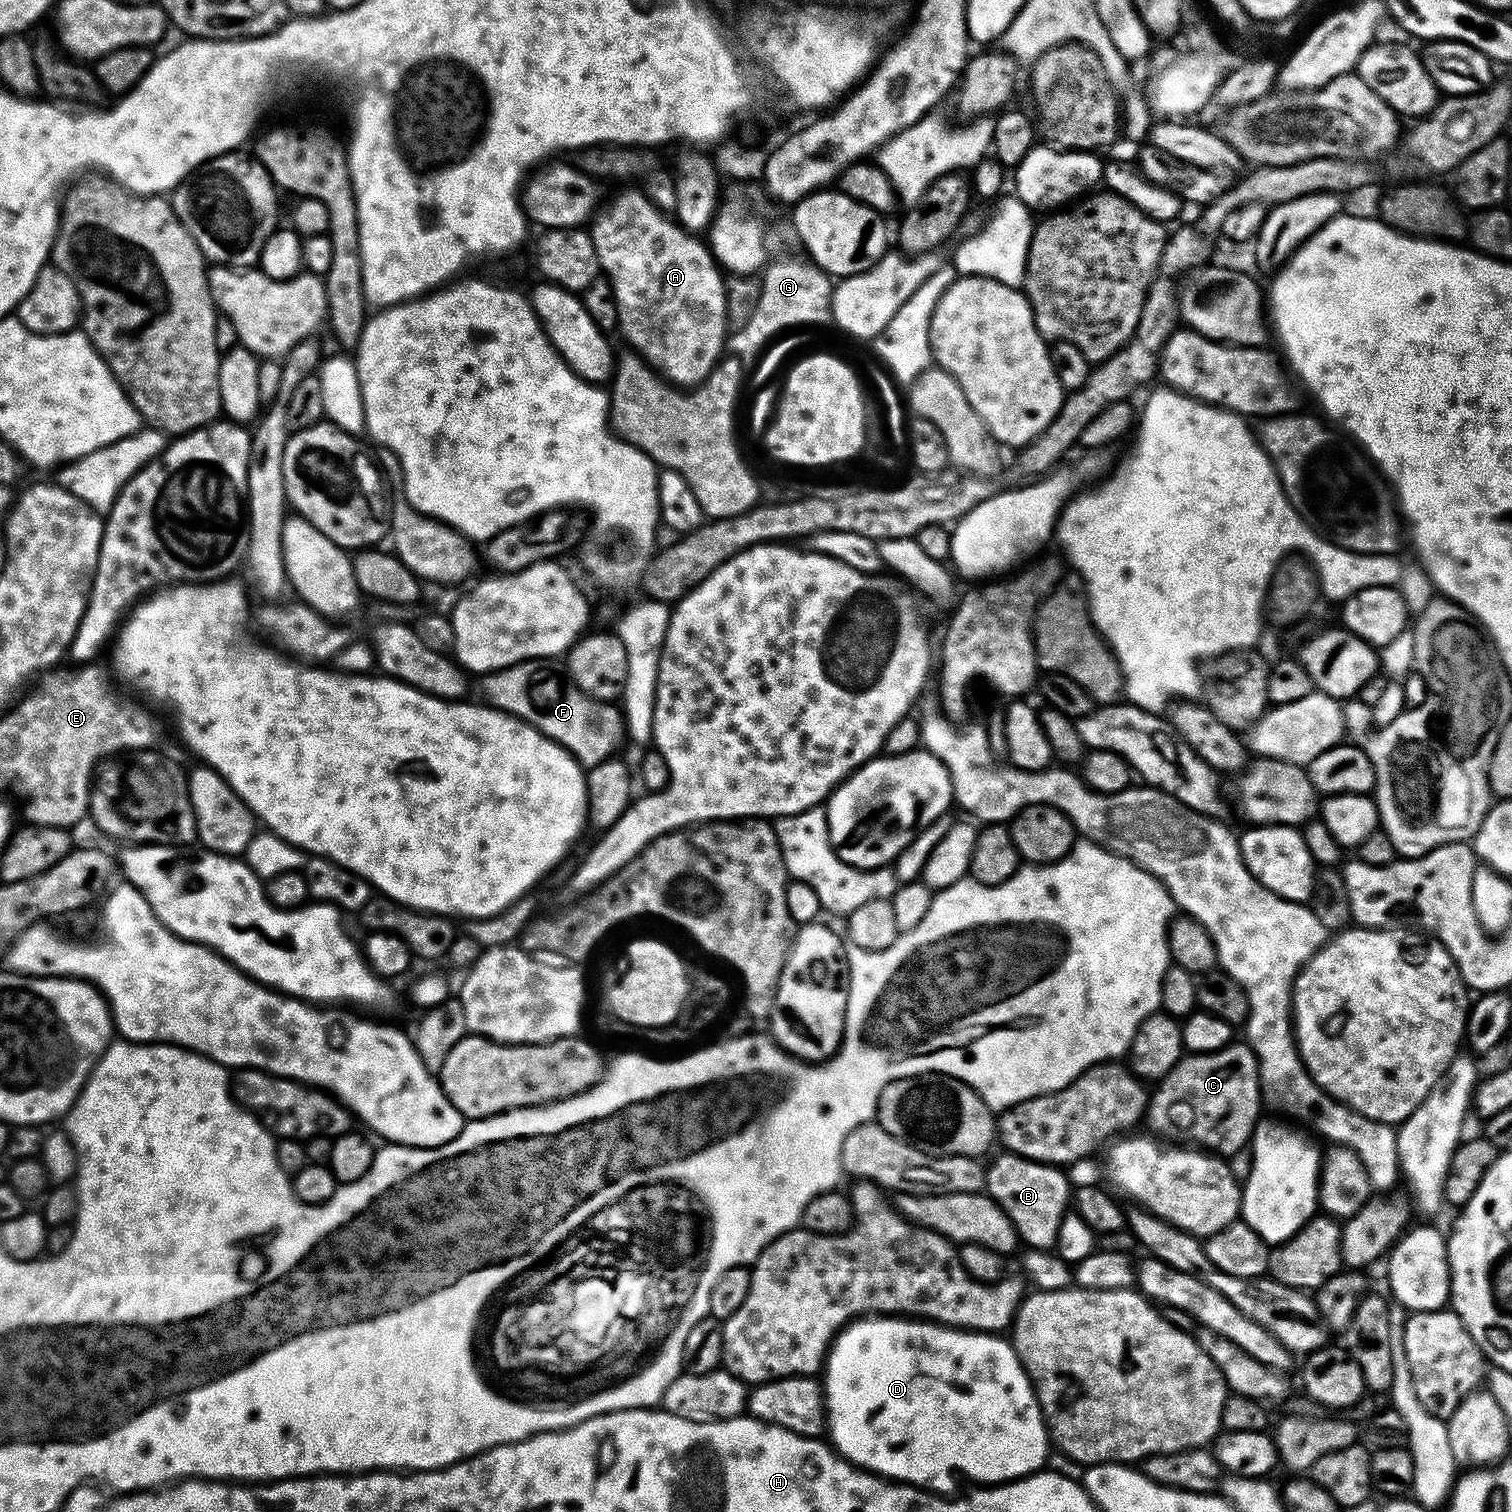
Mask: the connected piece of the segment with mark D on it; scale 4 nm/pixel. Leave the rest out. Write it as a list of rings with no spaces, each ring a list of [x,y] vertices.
[[[870,1316],[853,1320],[847,1328],[840,1329],[826,1353],[822,1387],[826,1405],[826,1432],[827,1435],[832,1435],[831,1447],[857,1468],[863,1468],[889,1481],[919,1486],[936,1494],[948,1494],[953,1491],[952,1472],[961,1472],[962,1475],[976,1480],[972,1482],[979,1482],[984,1486],[995,1486],[1018,1480],[1021,1476],[1031,1476],[1045,1467],[1044,1459],[1048,1456],[1048,1448],[1050,1449],[1050,1433],[1040,1411],[1040,1403],[1036,1401],[1036,1390],[1032,1381],[1020,1365],[1016,1349],[1003,1335],[970,1332],[926,1320],[898,1316]]]

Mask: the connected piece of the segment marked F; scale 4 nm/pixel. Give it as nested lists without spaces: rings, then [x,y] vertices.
[[[543,659],[523,660],[510,665],[509,668],[500,668],[497,672],[485,675],[483,677],[485,698],[483,697],[483,699],[490,702],[491,707],[498,708],[509,716],[524,720],[531,728],[541,732],[555,744],[562,745],[575,758],[576,763],[585,770],[613,759],[617,755],[615,752],[619,750],[620,743],[626,740],[625,717],[622,715],[621,709],[612,702],[593,700],[585,692],[578,690],[575,684],[565,682],[562,676],[562,681],[560,681],[559,674],[548,664],[551,663],[545,662]]]

